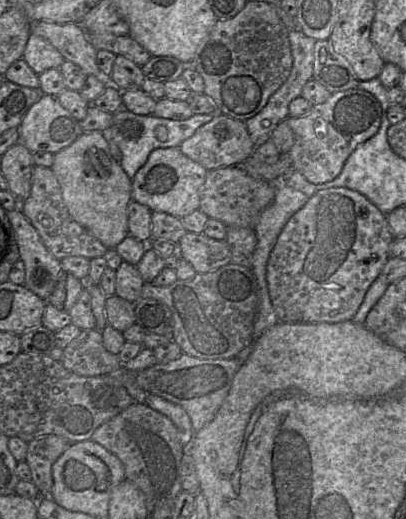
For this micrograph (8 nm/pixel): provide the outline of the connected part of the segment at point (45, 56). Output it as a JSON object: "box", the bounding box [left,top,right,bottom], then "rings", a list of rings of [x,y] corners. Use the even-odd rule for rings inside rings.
{"box":[22,34,65,75],"rings":[[[30,34],[22,58],[37,75],[51,68],[60,69],[65,61],[52,44],[35,34]]]}

